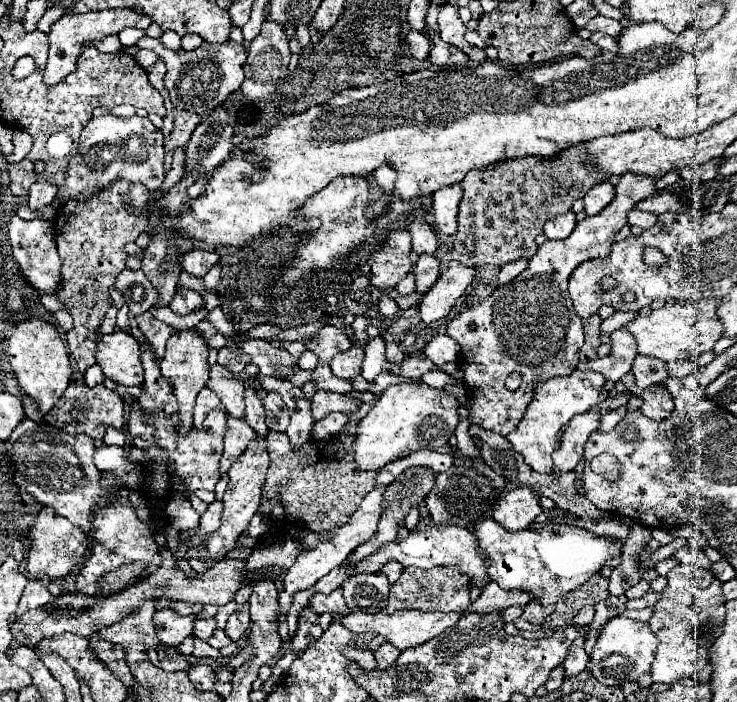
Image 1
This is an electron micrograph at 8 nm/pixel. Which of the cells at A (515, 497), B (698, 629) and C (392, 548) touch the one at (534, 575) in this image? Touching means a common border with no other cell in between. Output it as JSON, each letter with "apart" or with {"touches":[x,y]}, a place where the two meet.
{"A":{"touches":[507,528]},"B":"apart","C":{"touches":[479,552]}}

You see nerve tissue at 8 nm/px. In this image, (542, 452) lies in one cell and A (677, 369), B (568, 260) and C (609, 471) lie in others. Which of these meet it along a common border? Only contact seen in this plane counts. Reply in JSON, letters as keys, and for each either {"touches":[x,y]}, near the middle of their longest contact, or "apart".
{"A":"apart","B":{"touches":[533,394]},"C":"apart"}

